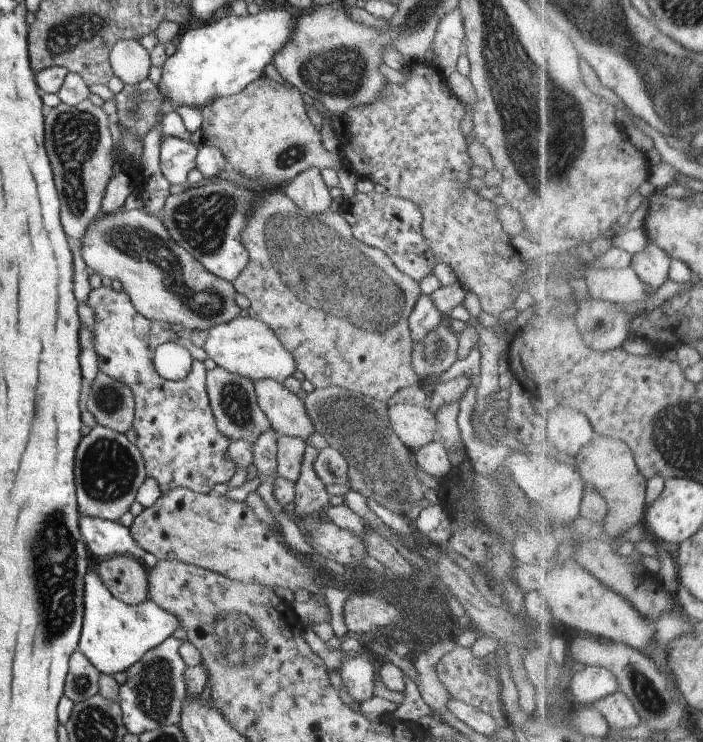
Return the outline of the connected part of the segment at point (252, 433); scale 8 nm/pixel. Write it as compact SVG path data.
M215 366L211 371L206 371L206 393L217 430L231 441L243 440L252 448L257 437L271 430L268 418L257 404L252 381L248 378Z

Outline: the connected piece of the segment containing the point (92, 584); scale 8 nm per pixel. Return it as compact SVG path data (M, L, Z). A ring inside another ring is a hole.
M87 568L83 584L82 627L76 650L99 673L111 675L126 671L144 652L164 641L176 628L178 620L175 615L169 614L150 600L136 605L117 600L109 594L98 572Z

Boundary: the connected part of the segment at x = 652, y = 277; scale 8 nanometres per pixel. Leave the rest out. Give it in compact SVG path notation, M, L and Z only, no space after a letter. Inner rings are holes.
M651 242L640 253L632 255L631 267L642 280L642 286L656 290L661 288L667 279L672 258L660 246Z

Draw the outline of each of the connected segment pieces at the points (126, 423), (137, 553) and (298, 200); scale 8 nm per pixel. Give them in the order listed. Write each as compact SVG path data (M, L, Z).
M101 371L87 384L83 380L87 396L85 408L92 414L95 424L125 434L132 427L134 398L131 391Z
M81 517L78 520L86 549L91 556L131 555L142 562L143 549L131 538L128 528L117 521Z
M309 167L296 174L290 181L283 194L307 214L325 212L331 204L331 198L323 182L320 170Z

